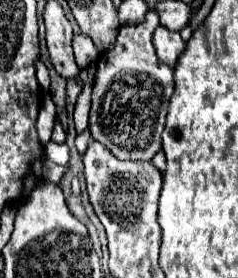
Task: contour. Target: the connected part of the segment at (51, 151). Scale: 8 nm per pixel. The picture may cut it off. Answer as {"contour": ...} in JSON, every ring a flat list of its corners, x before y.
{"contour":[[50,141,44,147,44,155,46,155,46,159,50,159,50,161,54,161,58,165,66,167,66,163,68,163,68,147,66,147,66,143,64,145,56,145,56,143]]}

